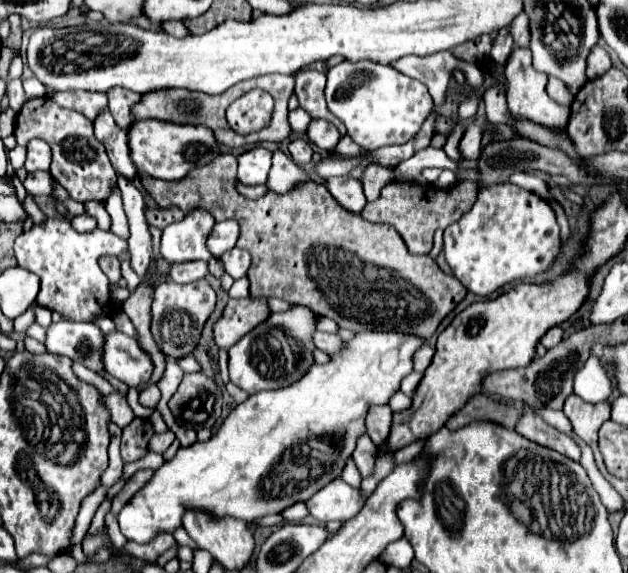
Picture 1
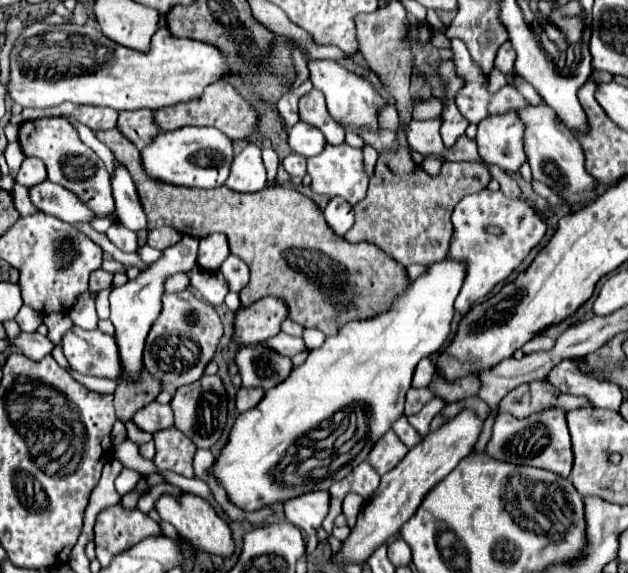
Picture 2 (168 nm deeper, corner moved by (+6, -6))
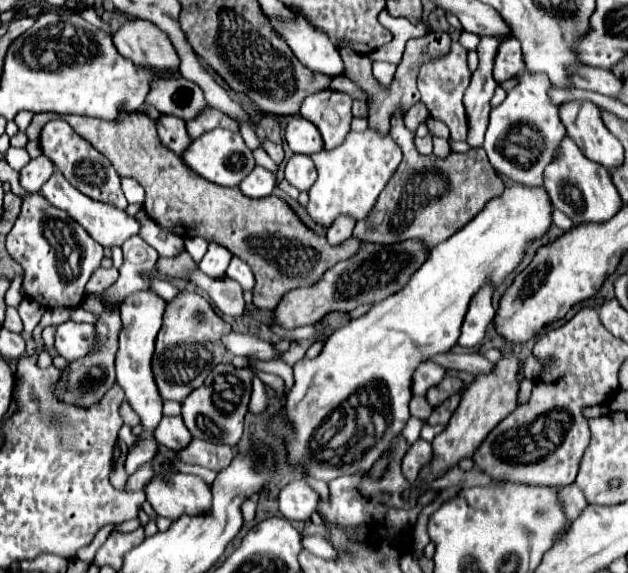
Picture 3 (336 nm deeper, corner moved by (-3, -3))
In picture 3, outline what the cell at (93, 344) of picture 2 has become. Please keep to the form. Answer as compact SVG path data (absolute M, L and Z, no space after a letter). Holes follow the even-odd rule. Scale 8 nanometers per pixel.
M69 320L57 326L55 350L69 362L75 362L91 352L97 352L97 346L99 338L93 324L77 324Z

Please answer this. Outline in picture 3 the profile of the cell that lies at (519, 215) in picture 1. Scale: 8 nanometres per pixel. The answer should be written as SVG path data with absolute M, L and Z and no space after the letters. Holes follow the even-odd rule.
M489 282L471 298L469 302L469 310L465 314L463 320L463 330L461 330L461 338L459 344L461 346L475 346L483 340L485 336L485 328L489 326L489 322L493 320L495 308L491 304L491 296L493 296L493 284L489 286Z

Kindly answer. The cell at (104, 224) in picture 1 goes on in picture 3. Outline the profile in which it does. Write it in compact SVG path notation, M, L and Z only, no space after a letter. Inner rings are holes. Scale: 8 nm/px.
M131 236L123 244L123 266L119 270L119 280L99 294L101 304L105 302L119 302L133 290L147 290L149 278L147 274L153 272L153 264L157 262L157 252L143 242L139 236Z

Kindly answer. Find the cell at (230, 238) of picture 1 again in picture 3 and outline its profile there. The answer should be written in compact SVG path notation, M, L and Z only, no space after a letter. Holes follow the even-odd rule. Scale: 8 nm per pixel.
M209 242L209 250L203 256L203 260L199 262L199 268L211 278L221 278L221 276L225 276L225 270L227 270L231 258L233 258L233 254L229 250L225 250L225 246L221 246L217 242Z

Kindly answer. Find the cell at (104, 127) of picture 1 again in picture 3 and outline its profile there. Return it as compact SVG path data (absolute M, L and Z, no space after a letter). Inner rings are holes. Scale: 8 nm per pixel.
M141 208L135 214L135 220L139 222L139 236L149 246L153 246L159 252L159 256L175 256L183 248L183 238L159 226L153 218L145 214L145 208Z

